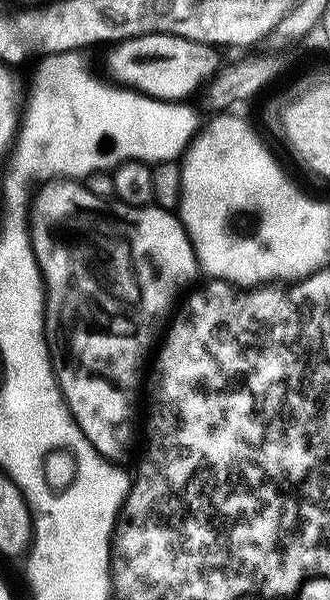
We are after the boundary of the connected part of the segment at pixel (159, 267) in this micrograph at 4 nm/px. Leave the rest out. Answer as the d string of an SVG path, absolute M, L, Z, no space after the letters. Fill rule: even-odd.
M53 179L45 182L33 194L29 209L28 244L32 247L38 269L42 272L42 287L46 296L46 341L50 345L50 364L54 370L54 378L58 381L60 391L72 411L72 419L76 419L80 431L84 431L88 443L92 443L92 447L96 447L100 455L118 463L129 451L130 440L134 437L134 421L130 416L134 413L134 400L138 397L138 380L142 377L142 364L145 363L146 356L148 356L147 361L151 356L168 318L175 312L176 302L199 280L197 277L200 277L200 270L194 248L186 234L186 228L171 210L159 209L152 203L126 205L117 199L110 199L106 205L105 199L102 198L105 196L101 192L93 188L92 190L85 189L82 185L85 184L81 180Z

